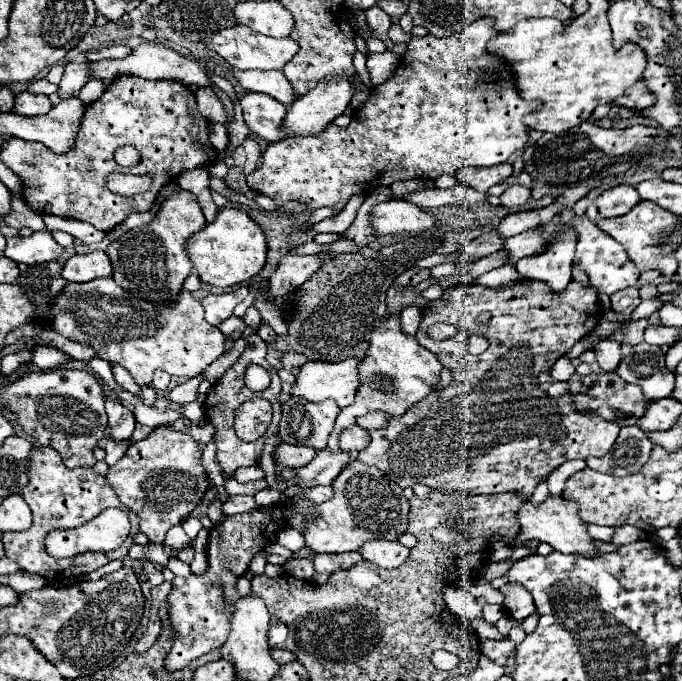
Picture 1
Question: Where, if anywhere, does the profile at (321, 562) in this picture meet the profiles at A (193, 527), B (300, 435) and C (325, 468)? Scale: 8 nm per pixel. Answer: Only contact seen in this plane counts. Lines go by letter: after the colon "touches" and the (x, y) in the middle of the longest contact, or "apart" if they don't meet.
A: apart
B: apart
C: apart

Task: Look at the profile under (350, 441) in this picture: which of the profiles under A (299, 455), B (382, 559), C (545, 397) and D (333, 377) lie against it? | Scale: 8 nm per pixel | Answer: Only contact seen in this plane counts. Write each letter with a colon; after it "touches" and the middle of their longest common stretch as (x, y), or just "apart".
A: apart
B: apart
C: touches (367, 444)
D: apart

